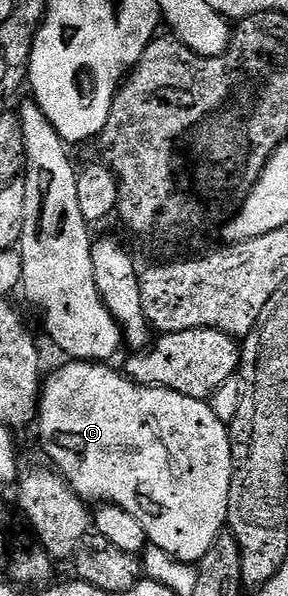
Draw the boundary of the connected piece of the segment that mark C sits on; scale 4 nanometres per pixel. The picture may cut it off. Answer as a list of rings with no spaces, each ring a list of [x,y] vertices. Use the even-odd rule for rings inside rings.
[[[70,360],[65,363],[54,375],[45,379],[40,401],[38,403],[38,417],[36,431],[42,441],[42,450],[47,454],[49,465],[65,478],[66,483],[75,490],[87,503],[98,504],[105,500],[107,503],[124,508],[144,524],[144,532],[149,545],[160,548],[177,562],[197,564],[212,548],[212,544],[223,533],[227,525],[228,500],[230,499],[230,481],[234,475],[234,461],[230,447],[230,432],[227,423],[221,422],[216,412],[210,407],[209,401],[184,396],[175,390],[165,390],[162,386],[142,386],[127,378],[121,369],[113,370],[113,365],[101,362],[79,362]]]

